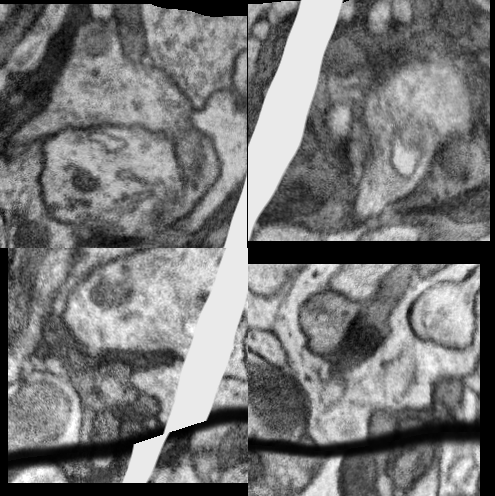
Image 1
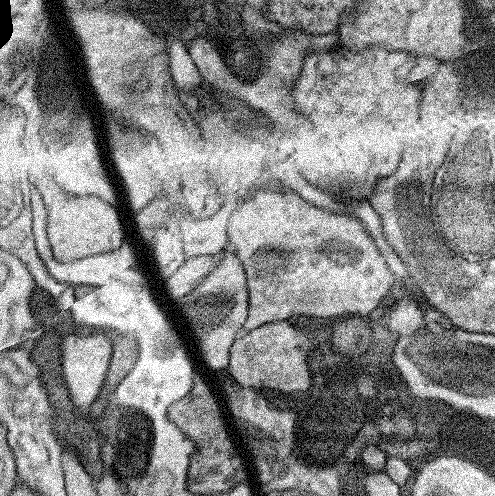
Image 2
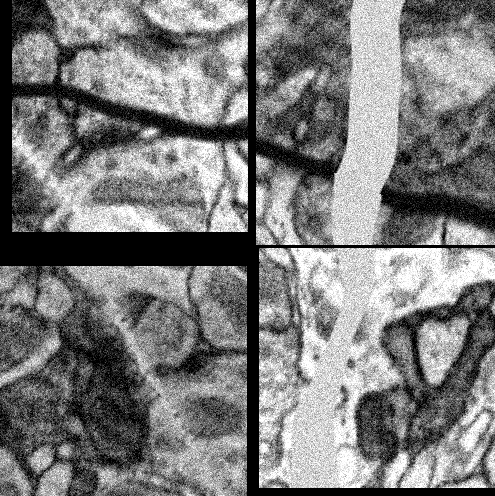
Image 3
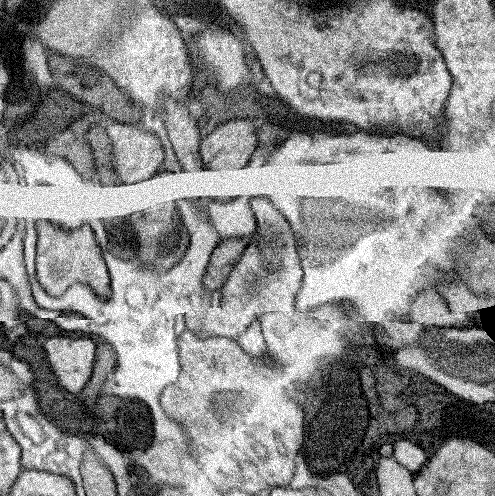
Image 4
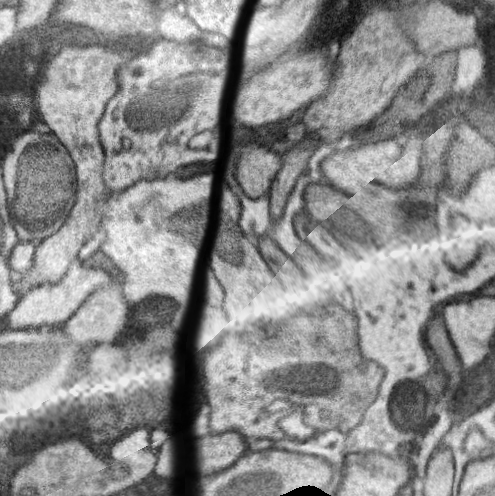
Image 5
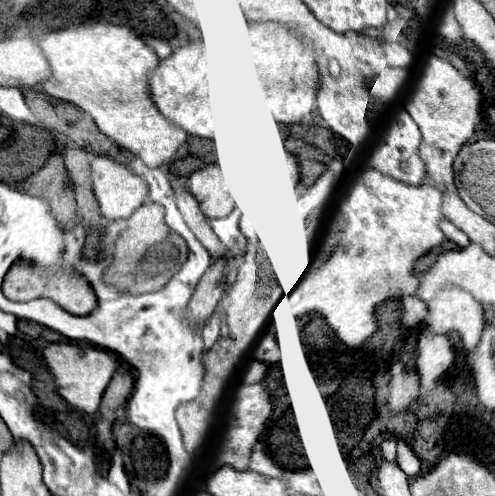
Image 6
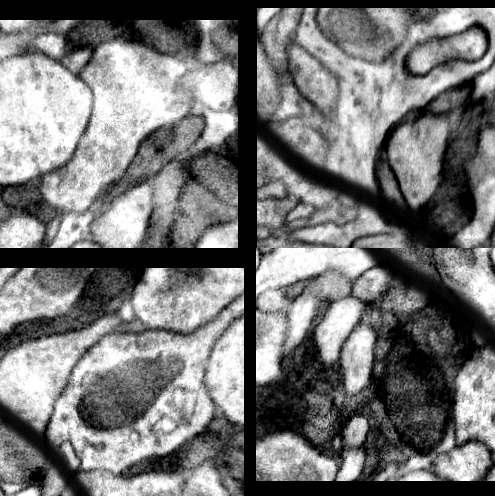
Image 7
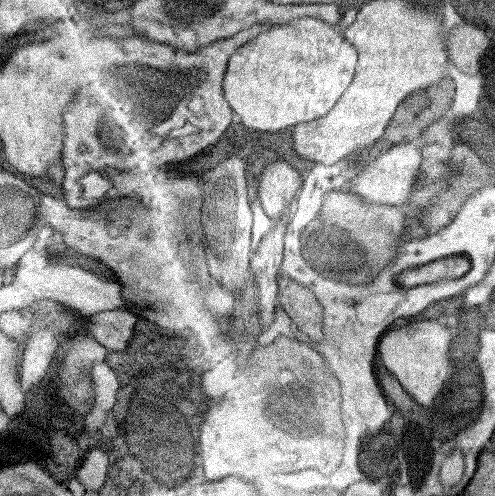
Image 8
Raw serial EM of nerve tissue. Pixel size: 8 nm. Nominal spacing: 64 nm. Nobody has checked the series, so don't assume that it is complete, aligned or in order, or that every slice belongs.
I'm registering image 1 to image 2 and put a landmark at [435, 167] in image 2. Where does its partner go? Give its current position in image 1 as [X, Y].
[5, 212]

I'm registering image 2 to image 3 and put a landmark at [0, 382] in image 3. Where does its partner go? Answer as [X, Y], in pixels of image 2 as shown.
[449, 398]

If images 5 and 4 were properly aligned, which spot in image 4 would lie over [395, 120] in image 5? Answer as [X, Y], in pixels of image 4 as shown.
[109, 106]

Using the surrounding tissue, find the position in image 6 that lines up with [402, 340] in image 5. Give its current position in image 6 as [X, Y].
[163, 383]

